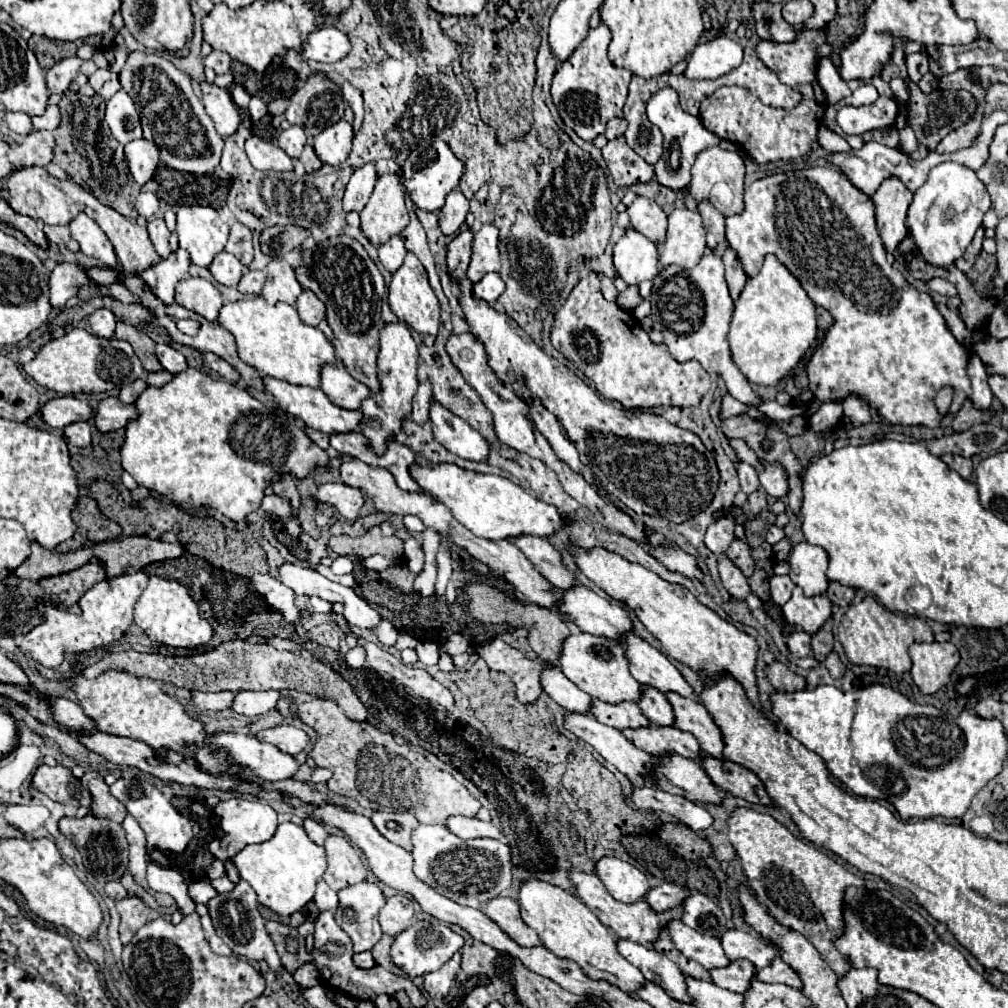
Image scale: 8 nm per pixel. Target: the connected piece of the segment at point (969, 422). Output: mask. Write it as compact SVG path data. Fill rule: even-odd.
M966 399L964 405L962 405L962 409L956 413L956 417L952 421L952 429L956 433L960 433L960 431L970 429L976 423L986 423L990 417L992 417L992 411L978 411L978 409L974 409L972 401Z

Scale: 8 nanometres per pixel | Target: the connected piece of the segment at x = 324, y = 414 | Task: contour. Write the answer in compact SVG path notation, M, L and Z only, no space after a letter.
M264 377L264 385L266 385L266 393L274 395L280 403L280 407L284 411L288 411L290 415L300 417L310 429L322 431L326 435L338 435L338 433L352 433L358 431L360 421L362 421L362 411L348 411L342 407L336 407L334 403L330 403L330 399L324 395L324 391L320 387L312 389L312 387L298 387L298 385L290 385L286 381L278 381L274 377Z

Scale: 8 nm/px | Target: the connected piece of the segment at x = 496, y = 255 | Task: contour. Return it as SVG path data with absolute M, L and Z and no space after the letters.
M482 225L482 229L474 233L472 261L466 275L472 283L478 283L486 273L500 271L500 265L502 259L498 249L498 229L494 225Z

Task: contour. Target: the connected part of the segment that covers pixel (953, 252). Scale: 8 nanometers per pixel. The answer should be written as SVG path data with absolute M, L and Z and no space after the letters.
M960 163L936 165L926 183L914 193L908 209L910 233L922 251L924 259L932 265L950 265L970 245L976 229L982 225L984 213L990 209L990 193L986 185L978 179L976 171Z

